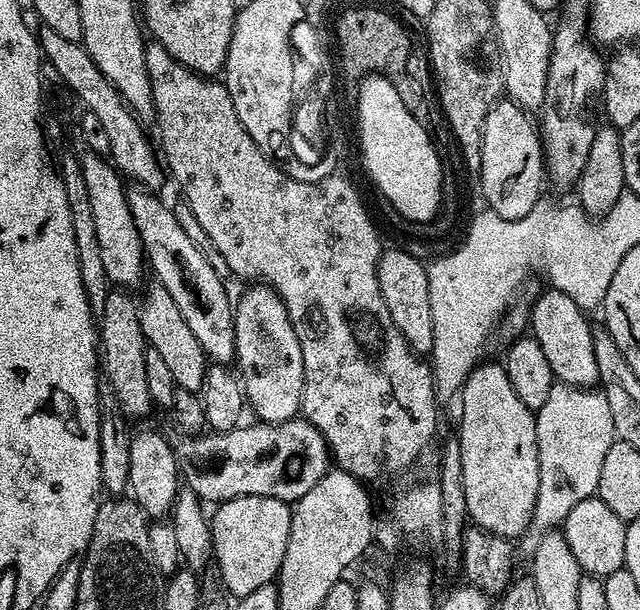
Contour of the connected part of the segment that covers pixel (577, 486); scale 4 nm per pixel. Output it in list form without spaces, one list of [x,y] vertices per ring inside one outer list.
[[[554,383],[547,402],[535,412],[535,438],[539,454],[539,494],[535,498],[529,528],[519,537],[519,548],[525,554],[539,550],[539,542],[556,526],[564,525],[567,514],[583,498],[594,495],[599,486],[603,458],[618,439],[607,398],[601,390],[576,388]]]

